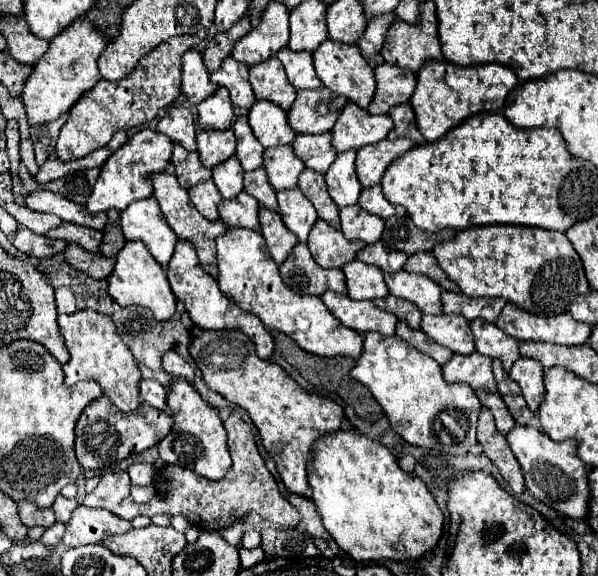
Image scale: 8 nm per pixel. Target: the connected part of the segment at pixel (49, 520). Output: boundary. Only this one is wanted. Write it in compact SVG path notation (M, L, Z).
M22 500L22 504L18 504L18 514L20 514L22 524L26 524L28 528L30 526L50 528L56 522L52 506L50 508L34 508L34 504L26 504L24 500Z

